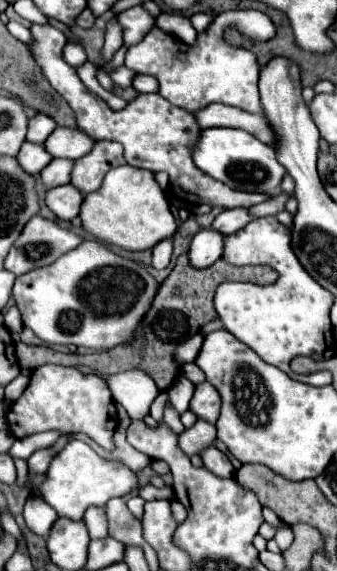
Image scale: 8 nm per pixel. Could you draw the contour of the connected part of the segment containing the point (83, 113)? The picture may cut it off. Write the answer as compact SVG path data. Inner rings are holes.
M33 24L33 26L31 26L31 32L33 32L33 38L35 38L35 42L33 42L33 46L31 46L31 52L33 52L33 56L37 56L37 64L41 64L41 70L45 72L45 76L47 76L47 80L49 80L49 84L51 84L51 86L53 86L53 88L55 88L55 90L57 90L57 92L59 92L59 94L61 94L61 96L63 96L63 98L67 100L67 104L69 104L69 106L71 106L71 108L75 110L75 116L77 116L77 126L81 128L81 132L83 132L83 134L87 134L89 138L93 136L93 140L101 140L101 138L105 138L105 136L107 136L107 140L115 140L115 142L121 142L121 144L123 144L123 148L125 148L125 160L127 160L127 164L131 164L131 166L135 166L135 168L145 168L145 170L151 170L151 172L157 172L157 170L163 170L163 172L167 172L167 174L169 174L169 184L171 184L171 190L175 190L175 192L177 192L177 196L179 196L181 200L185 200L185 202L189 202L189 204L193 204L193 206L199 206L199 204L209 204L209 206L213 206L213 208L217 206L217 208L225 208L225 210L227 210L227 208L249 208L249 206L253 206L253 204L261 204L261 202L265 202L265 200L269 200L269 198L273 198L273 194L261 194L261 192L243 192L243 190L233 190L233 188L229 188L229 186L225 186L225 184L221 184L221 182L217 182L217 180L213 180L211 176L205 176L205 174L203 174L203 172L201 172L201 170L199 170L199 168L197 168L197 166L193 164L193 160L191 160L191 156L189 156L189 148L193 146L193 140L197 140L197 132L201 132L201 130L197 128L197 122L193 120L193 116L191 116L191 114L189 114L187 110L183 110L183 108L177 108L177 106L173 106L173 104L169 104L169 102L167 102L167 100L165 100L163 96L159 96L159 94L139 94L137 98L133 98L133 100L131 100L131 102L127 104L127 108L123 108L123 110L119 110L119 112L115 112L115 110L111 110L111 108L109 108L109 106L107 106L107 104L105 104L105 102L103 102L103 100L101 100L99 96L95 96L95 94L91 94L91 92L89 92L89 90L87 90L87 88L85 88L85 86L81 84L81 80L79 80L79 76L77 76L77 70L75 70L75 68L71 68L69 64L65 64L65 62L63 62L63 58L61 58L61 50L63 50L63 46L67 44L67 38L65 37L65 34L61 32L61 30L57 30L57 28L53 28L53 26L49 26L49 24L47 24L47 26L39 26L39 24ZM197 196L199 196L201 200L211 200L213 196L219 196L219 198L225 198L227 202L225 202L225 204L211 204L211 202L199 202L199 204L197 204Z

